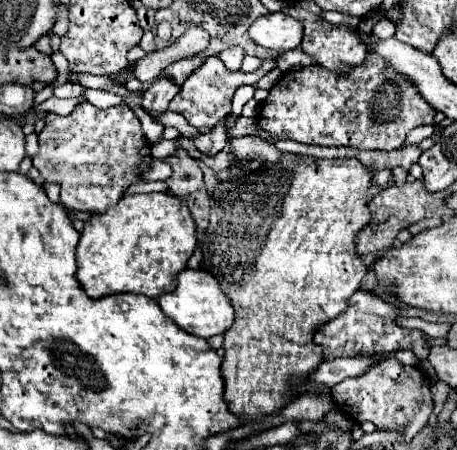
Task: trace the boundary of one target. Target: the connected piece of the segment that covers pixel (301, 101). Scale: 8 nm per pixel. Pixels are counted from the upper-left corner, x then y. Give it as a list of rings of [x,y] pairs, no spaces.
[[[368,53],[364,65],[356,65],[350,73],[334,73],[320,65],[284,73],[262,103],[258,123],[276,139],[294,139],[308,145],[398,149],[410,129],[432,125],[434,115],[432,105],[388,61]]]

